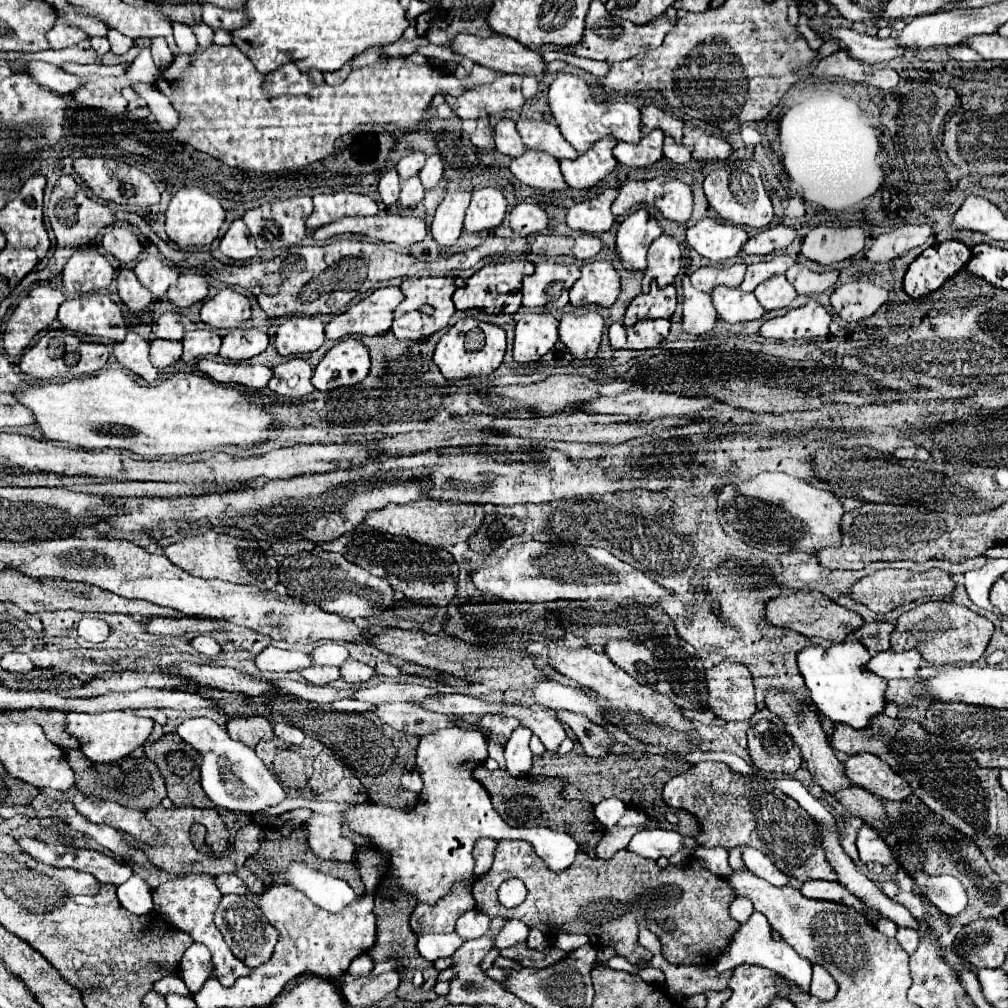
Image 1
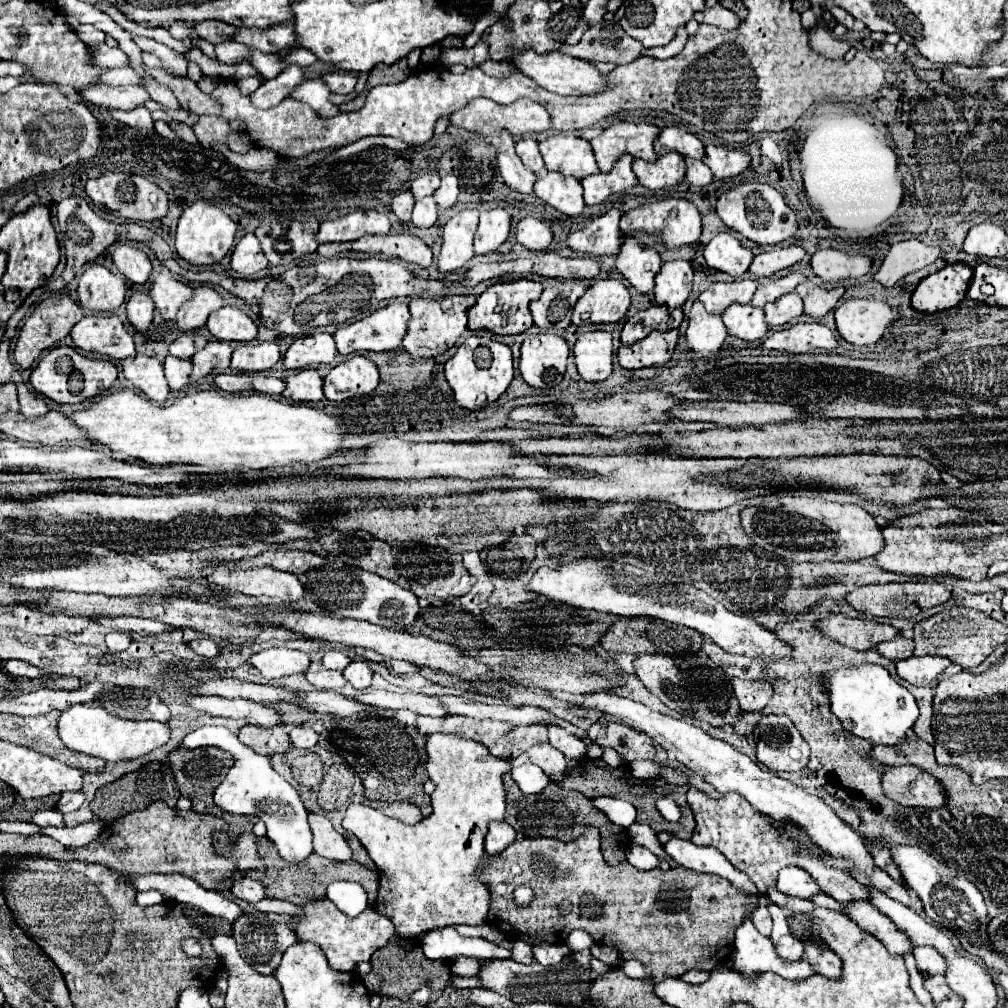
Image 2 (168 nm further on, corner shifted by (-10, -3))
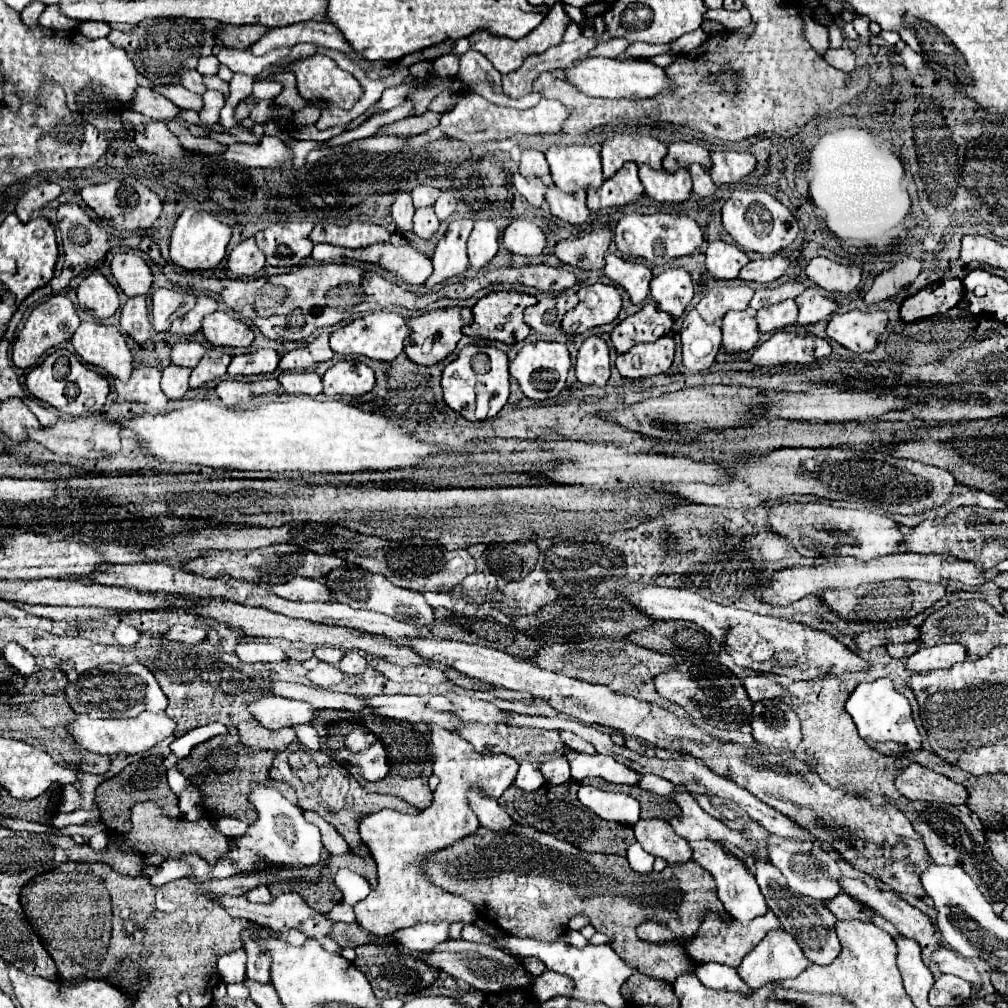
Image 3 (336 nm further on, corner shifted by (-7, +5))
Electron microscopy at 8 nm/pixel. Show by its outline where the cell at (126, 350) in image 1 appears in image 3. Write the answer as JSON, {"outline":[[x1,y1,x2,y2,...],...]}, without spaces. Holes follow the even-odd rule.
{"outline":[[140,366,132,372,126,384,114,380,114,388,124,402,146,404,156,414,162,414,168,408,168,398,160,390,160,370,158,368]]}

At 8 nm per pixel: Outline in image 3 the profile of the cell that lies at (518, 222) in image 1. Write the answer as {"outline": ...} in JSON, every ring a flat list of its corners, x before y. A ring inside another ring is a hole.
{"outline":[[512,220,502,232,502,244,508,252,518,256,538,256,546,246,546,236,540,226,530,220]]}

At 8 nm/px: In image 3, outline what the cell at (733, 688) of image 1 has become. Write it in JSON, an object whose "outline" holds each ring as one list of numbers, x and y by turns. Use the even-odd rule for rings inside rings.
{"outline":[[748,676,742,682,744,682,744,688,746,688,752,702,766,700,766,698,780,698,784,694,782,692,784,688,768,676]]}

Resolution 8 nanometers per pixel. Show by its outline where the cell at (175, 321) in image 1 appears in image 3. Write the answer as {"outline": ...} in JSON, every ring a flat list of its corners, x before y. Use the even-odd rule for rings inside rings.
{"outline":[[178,342,172,348,172,364,184,366,184,368,196,368,204,354,206,354,206,348,198,342]]}

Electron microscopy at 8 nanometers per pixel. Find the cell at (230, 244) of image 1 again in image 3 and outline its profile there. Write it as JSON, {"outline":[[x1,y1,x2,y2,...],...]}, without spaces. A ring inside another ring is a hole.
{"outline":[[254,238,244,240,238,244,230,256,228,256,228,270,236,276,256,276,264,268,266,258,262,256,262,250,256,246]]}

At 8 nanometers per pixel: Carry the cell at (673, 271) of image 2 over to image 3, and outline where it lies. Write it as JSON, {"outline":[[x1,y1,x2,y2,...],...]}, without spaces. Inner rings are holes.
{"outline":[[668,268,652,280,650,294,660,310,668,312,674,320,678,320,688,308,694,296,694,288,686,270]]}

